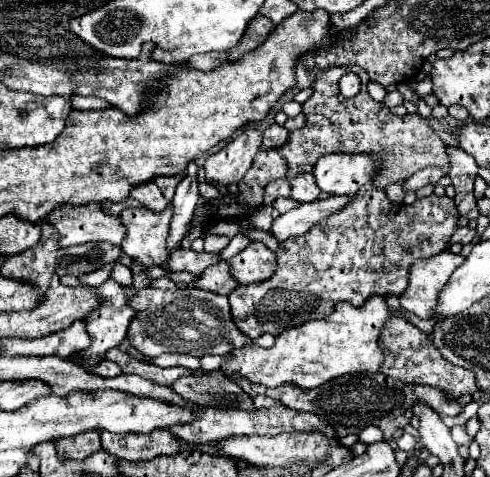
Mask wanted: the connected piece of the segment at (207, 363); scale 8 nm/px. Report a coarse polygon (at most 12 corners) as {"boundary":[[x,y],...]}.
{"boundary":[[206,355],[200,359],[202,369],[220,369],[222,361],[230,359],[228,355]]}

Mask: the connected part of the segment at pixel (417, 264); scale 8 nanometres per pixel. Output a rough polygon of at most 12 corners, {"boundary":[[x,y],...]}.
{"boundary":[[442,251],[414,261],[400,305],[430,319],[464,255]]}

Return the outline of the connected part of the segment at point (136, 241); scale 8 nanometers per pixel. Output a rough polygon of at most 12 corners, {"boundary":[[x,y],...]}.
{"boundary":[[170,205],[130,207],[122,249],[144,267],[166,265]]}

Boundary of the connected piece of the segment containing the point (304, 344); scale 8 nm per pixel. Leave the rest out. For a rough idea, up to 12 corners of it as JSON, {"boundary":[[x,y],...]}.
{"boundary":[[384,295],[234,349],[222,371],[302,389],[378,373]]}

